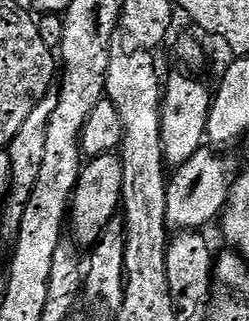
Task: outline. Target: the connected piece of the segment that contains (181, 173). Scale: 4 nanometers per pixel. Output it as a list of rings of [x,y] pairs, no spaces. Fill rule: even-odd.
[[[203,149],[188,157],[188,161],[177,164],[178,171],[169,176],[166,184],[166,221],[175,232],[190,233],[202,229],[205,223],[219,218],[226,210],[226,201],[230,198],[232,174],[230,167],[218,155],[209,149]]]

